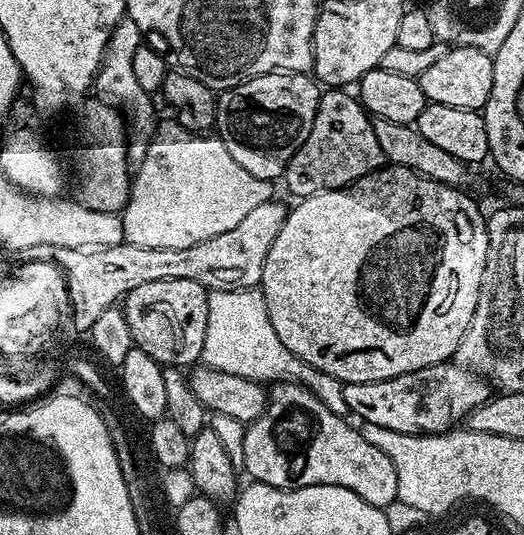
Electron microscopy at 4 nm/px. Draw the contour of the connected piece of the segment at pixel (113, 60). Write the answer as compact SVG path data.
M127 17L121 19L118 26L112 28L108 36L104 59L96 71L94 80L95 98L101 103L115 107L126 124L128 161L132 165L139 165L142 157L146 157L146 149L158 126L156 107L152 104L153 96L146 89L142 89L140 82L134 77L134 53L140 46L142 46L142 33L138 25L134 25L134 21Z

